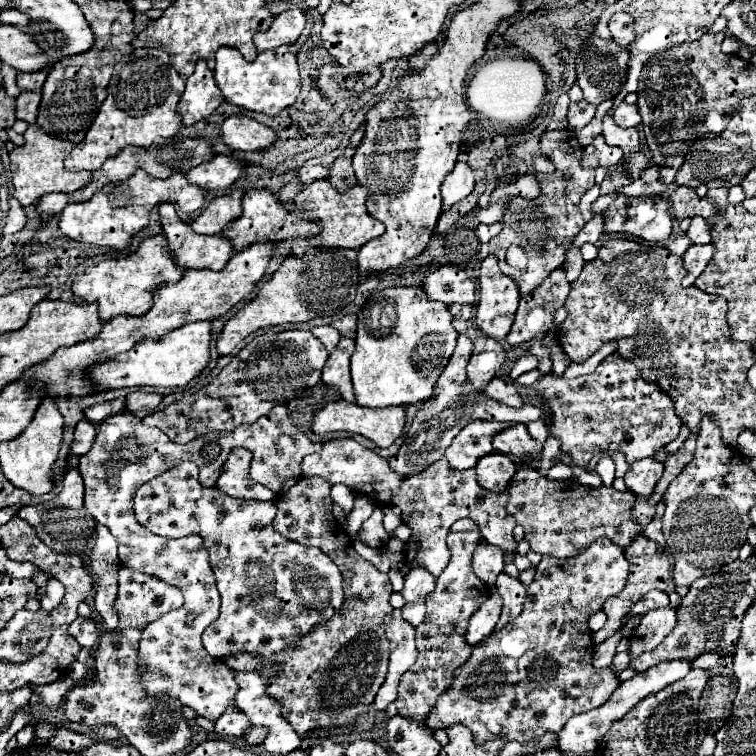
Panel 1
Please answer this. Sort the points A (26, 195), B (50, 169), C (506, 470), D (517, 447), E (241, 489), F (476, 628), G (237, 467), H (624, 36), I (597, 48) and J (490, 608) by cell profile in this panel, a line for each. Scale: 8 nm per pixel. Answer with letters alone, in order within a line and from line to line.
A B
C
D
E G
F J
H
I

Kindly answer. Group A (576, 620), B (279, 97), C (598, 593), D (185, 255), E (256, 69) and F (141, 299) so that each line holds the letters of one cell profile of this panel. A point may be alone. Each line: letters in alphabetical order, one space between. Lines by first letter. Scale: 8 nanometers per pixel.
A C
B E
D
F

